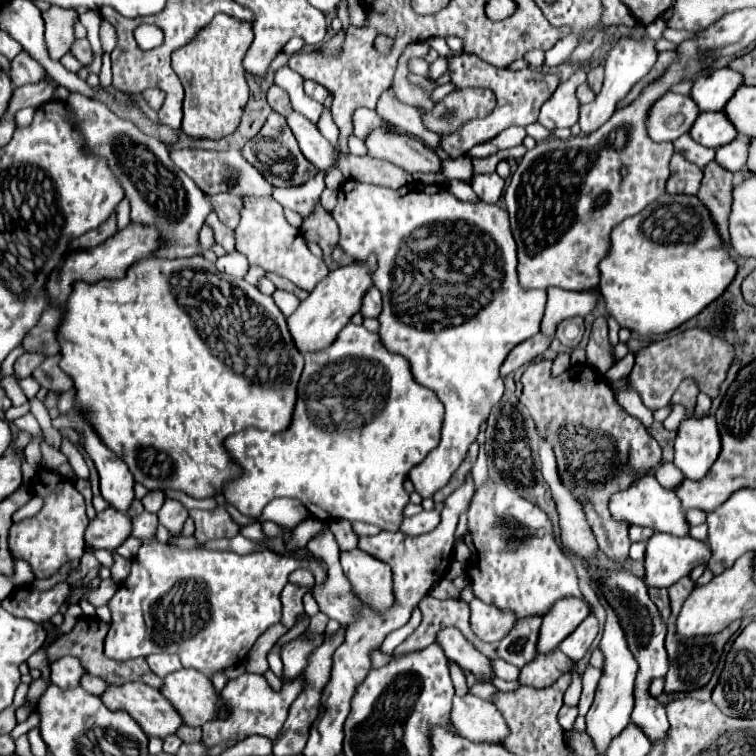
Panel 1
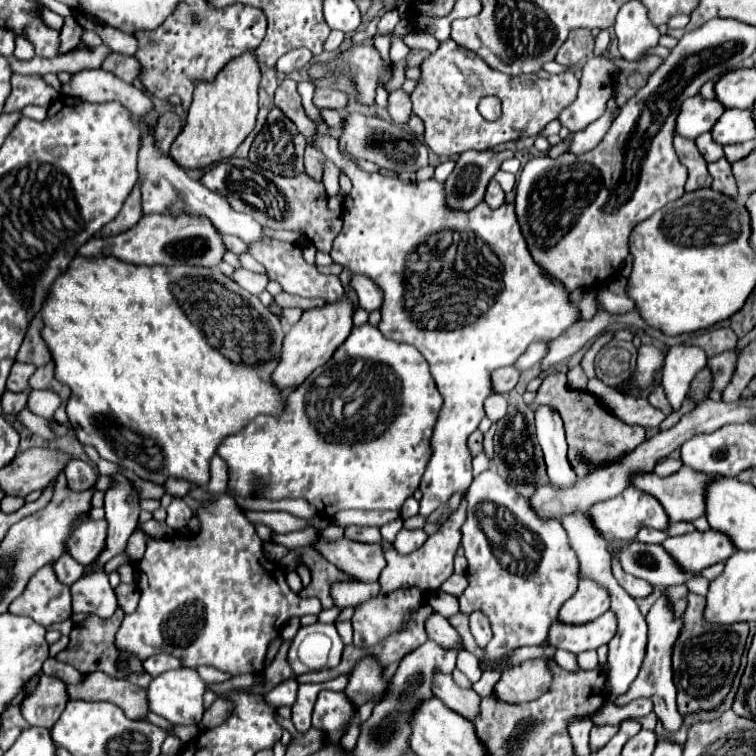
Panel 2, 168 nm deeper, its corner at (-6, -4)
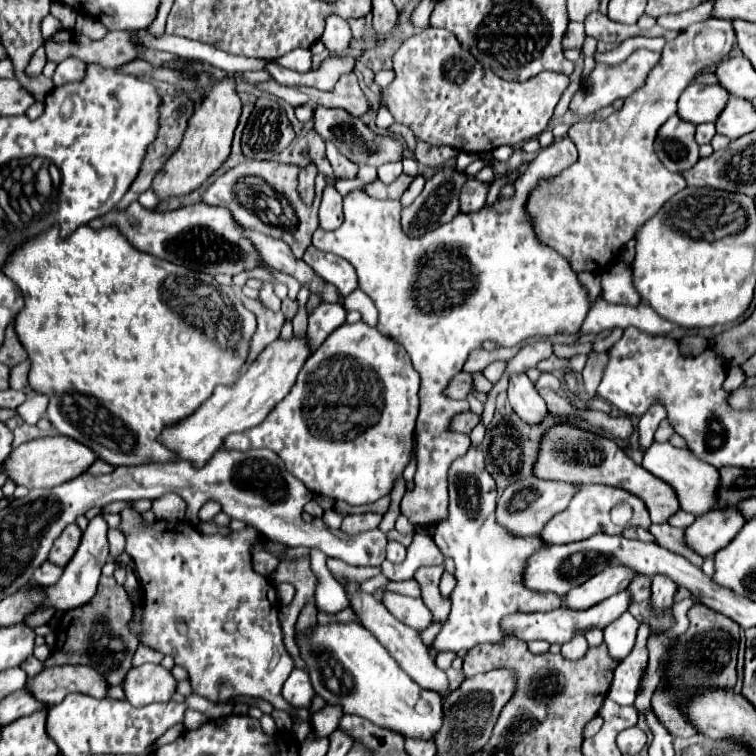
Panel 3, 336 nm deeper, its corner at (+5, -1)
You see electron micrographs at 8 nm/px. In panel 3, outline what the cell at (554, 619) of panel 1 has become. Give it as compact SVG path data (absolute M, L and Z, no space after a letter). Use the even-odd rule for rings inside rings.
M605 567L605 571L597 573L589 581L585 581L581 587L575 587L565 597L565 605L571 609L587 609L597 605L599 601L615 595L617 591L627 589L627 585L637 577L639 573L631 567Z

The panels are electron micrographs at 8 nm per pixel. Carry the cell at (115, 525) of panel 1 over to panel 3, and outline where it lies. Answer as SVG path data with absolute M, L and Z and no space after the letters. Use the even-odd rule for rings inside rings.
M73 523L73 525L65 527L63 535L55 541L53 551L49 551L47 561L55 563L57 567L65 567L65 563L69 563L69 559L75 555L79 543L81 543L81 529Z

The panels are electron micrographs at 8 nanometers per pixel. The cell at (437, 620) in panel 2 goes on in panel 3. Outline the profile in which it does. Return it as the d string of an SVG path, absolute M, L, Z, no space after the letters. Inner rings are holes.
M383 593L381 603L405 625L413 627L415 631L423 631L429 627L431 623L431 611L423 605L421 599L413 599L413 597L405 597L405 595L397 595L397 593Z

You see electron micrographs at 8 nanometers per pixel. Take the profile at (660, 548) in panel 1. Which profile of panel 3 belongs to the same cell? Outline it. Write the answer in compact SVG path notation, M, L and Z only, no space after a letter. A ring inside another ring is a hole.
M719 507L719 509L711 509L703 515L699 515L695 519L693 525L687 527L687 545L693 547L693 551L697 551L699 555L703 557L709 557L709 555L715 555L717 549L725 547L739 531L741 527L745 525L745 519L741 515L741 511L737 511L737 507Z

